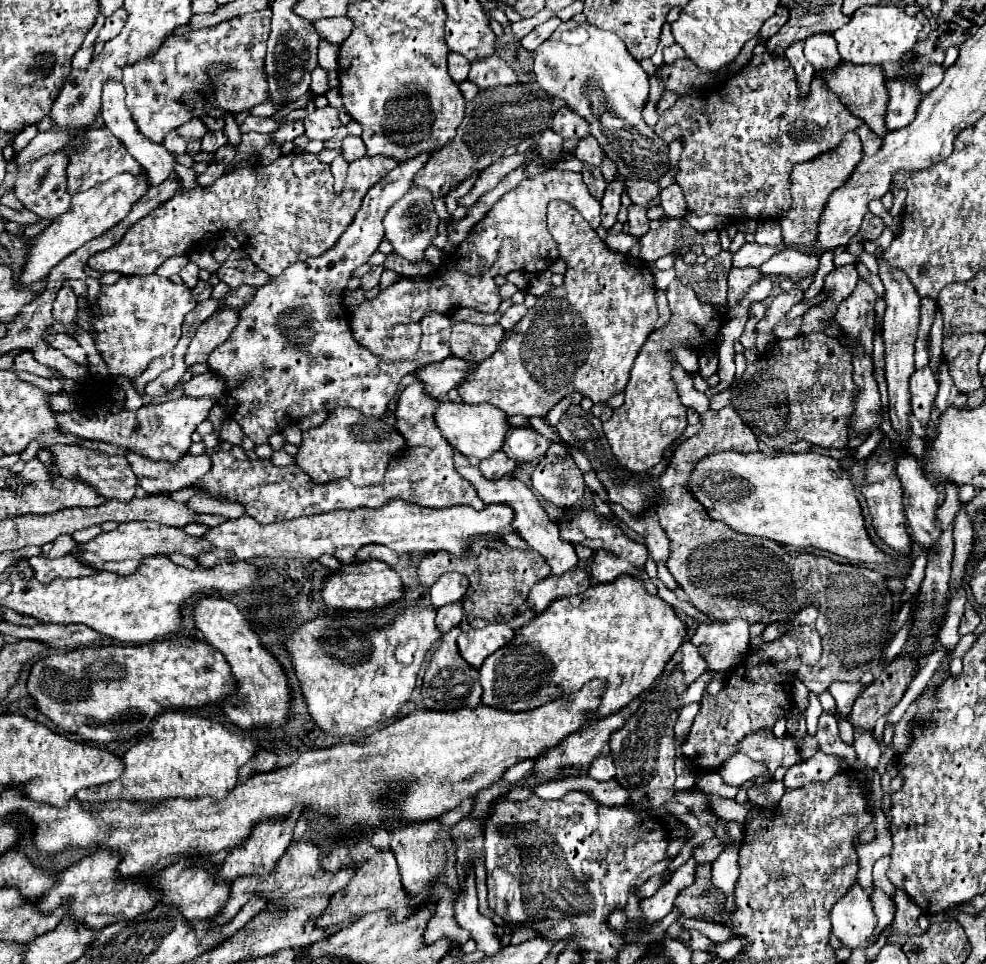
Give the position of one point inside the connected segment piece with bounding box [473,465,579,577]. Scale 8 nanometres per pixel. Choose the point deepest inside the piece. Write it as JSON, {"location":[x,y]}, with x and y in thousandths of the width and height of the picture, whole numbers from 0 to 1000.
{"location":[539,541]}

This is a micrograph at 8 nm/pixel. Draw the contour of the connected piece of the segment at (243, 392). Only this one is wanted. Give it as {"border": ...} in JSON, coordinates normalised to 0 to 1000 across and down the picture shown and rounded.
{"border":[[[429,159],[429,163],[409,167],[392,184],[380,190],[372,198],[358,231],[352,235],[352,242],[348,242],[348,246],[344,246],[344,250],[332,262],[328,262],[326,267],[315,267],[311,271],[301,271],[299,275],[293,275],[289,283],[263,298],[259,302],[257,312],[242,323],[242,335],[234,343],[232,352],[212,368],[212,385],[228,395],[228,410],[238,416],[236,437],[244,441],[246,449],[259,462],[273,460],[275,451],[285,449],[291,441],[303,439],[307,433],[313,433],[319,426],[338,428],[340,422],[356,422],[374,433],[388,433],[392,430],[395,416],[401,412],[401,406],[413,387],[419,387],[419,383],[423,381],[449,374],[455,368],[457,333],[451,325],[429,327],[425,334],[429,342],[426,360],[419,372],[392,377],[378,370],[374,362],[360,354],[358,343],[354,339],[354,325],[348,316],[348,304],[360,279],[372,273],[372,269],[382,260],[384,252],[390,246],[388,225],[397,217],[397,213],[417,196],[417,188],[423,175],[431,171],[433,163],[435,159]]]}

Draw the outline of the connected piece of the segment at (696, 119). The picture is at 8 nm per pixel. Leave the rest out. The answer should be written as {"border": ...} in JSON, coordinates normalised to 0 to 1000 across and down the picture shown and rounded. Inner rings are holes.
{"border":[[[770,45],[764,51],[762,63],[747,78],[739,80],[729,94],[717,96],[713,101],[709,101],[709,99],[689,101],[683,111],[678,111],[674,117],[668,119],[664,136],[668,136],[668,142],[672,142],[672,146],[676,146],[676,148],[681,148],[683,144],[689,144],[689,142],[693,144],[693,159],[691,159],[691,165],[689,165],[689,182],[687,182],[685,188],[691,192],[691,196],[695,200],[699,221],[705,221],[705,223],[723,221],[723,223],[739,225],[739,227],[768,227],[768,229],[772,227],[772,229],[776,229],[776,227],[796,225],[798,217],[802,215],[802,175],[804,175],[804,171],[814,169],[814,167],[823,167],[831,159],[839,159],[839,157],[847,155],[853,148],[853,144],[859,136],[867,136],[873,130],[875,130],[875,123],[863,119],[863,115],[851,105],[851,101],[847,101],[847,96],[837,88],[837,84],[825,84],[823,86],[823,96],[818,99],[818,105],[810,105],[810,96],[806,96],[806,74],[802,72],[800,63],[792,61],[792,59],[782,59],[776,51],[776,45]]]}

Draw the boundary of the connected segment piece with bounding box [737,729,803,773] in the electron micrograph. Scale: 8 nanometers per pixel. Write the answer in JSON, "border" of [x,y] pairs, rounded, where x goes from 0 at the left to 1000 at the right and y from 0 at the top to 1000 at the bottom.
{"border":[[[776,756],[754,765],[747,773],[747,781],[756,781],[764,789],[776,794],[780,802],[786,802],[788,796],[802,796],[806,789],[814,789],[808,785],[808,775],[806,769],[802,769],[802,762],[786,765]]]}

